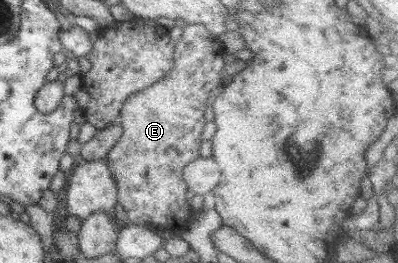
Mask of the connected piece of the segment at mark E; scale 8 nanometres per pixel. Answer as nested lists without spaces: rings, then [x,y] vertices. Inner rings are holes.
[[[187,24],[182,29],[173,68],[155,85],[125,99],[118,120],[122,135],[105,160],[118,186],[117,204],[124,220],[160,226],[165,234],[180,234],[189,228],[193,209],[187,201],[184,168],[200,157],[209,93],[220,87],[220,72],[226,64],[222,42],[206,26]]]

